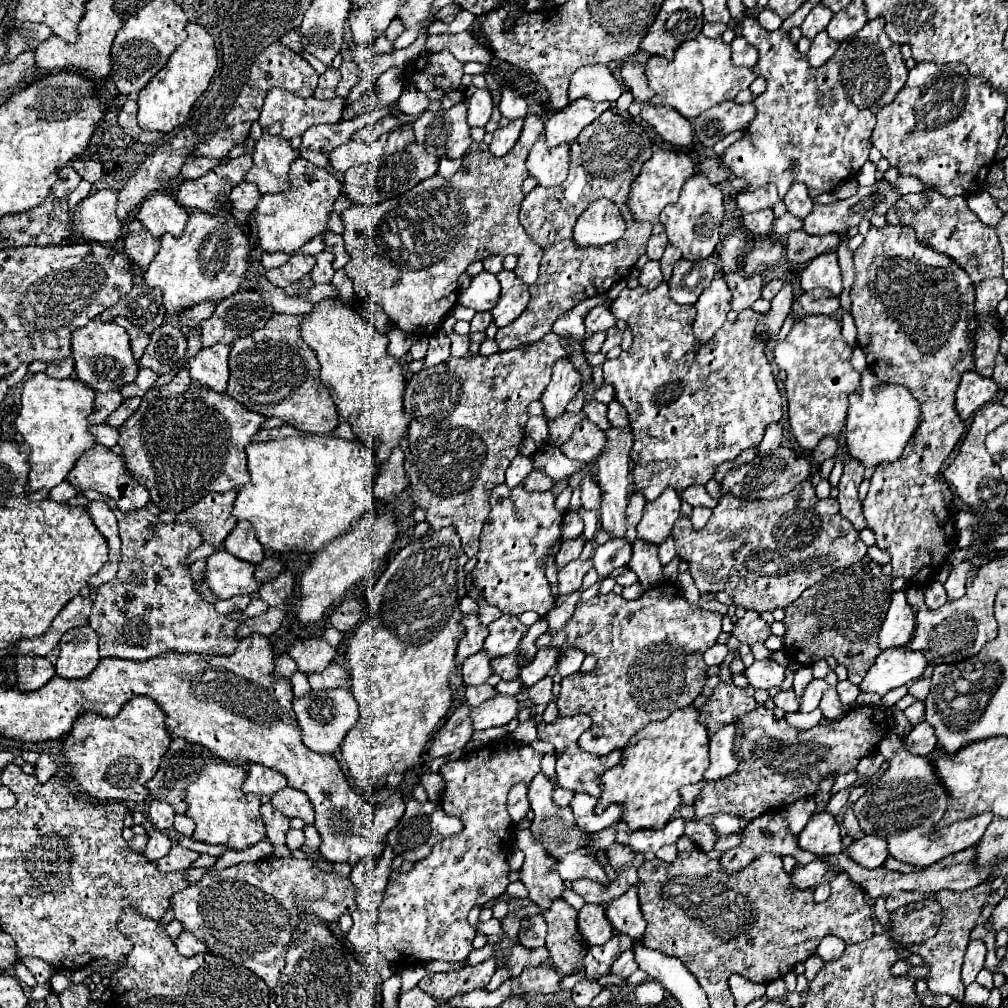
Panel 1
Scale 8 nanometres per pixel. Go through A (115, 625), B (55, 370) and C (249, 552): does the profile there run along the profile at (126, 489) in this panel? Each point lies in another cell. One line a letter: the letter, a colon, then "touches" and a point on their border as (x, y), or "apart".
A: touches (134, 511)
B: apart
C: apart

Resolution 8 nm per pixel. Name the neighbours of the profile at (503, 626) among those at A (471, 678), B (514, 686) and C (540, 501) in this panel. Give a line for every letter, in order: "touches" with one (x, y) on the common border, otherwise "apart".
A: touches (485, 654)
B: apart
C: touches (510, 614)

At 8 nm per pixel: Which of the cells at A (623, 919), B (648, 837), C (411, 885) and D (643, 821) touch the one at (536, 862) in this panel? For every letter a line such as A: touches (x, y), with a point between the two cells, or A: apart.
A: apart
B: apart
C: touches (510, 837)
D: apart

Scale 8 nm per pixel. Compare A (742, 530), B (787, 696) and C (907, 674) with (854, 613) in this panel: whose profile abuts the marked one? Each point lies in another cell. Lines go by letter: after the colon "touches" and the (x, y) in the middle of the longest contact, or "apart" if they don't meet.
A: touches (822, 579)
B: apart
C: touches (870, 667)

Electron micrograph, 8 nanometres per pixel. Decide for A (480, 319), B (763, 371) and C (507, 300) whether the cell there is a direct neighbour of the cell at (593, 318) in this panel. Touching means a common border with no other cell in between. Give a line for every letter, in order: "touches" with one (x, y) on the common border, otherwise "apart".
A: apart
B: touches (611, 312)
C: apart

